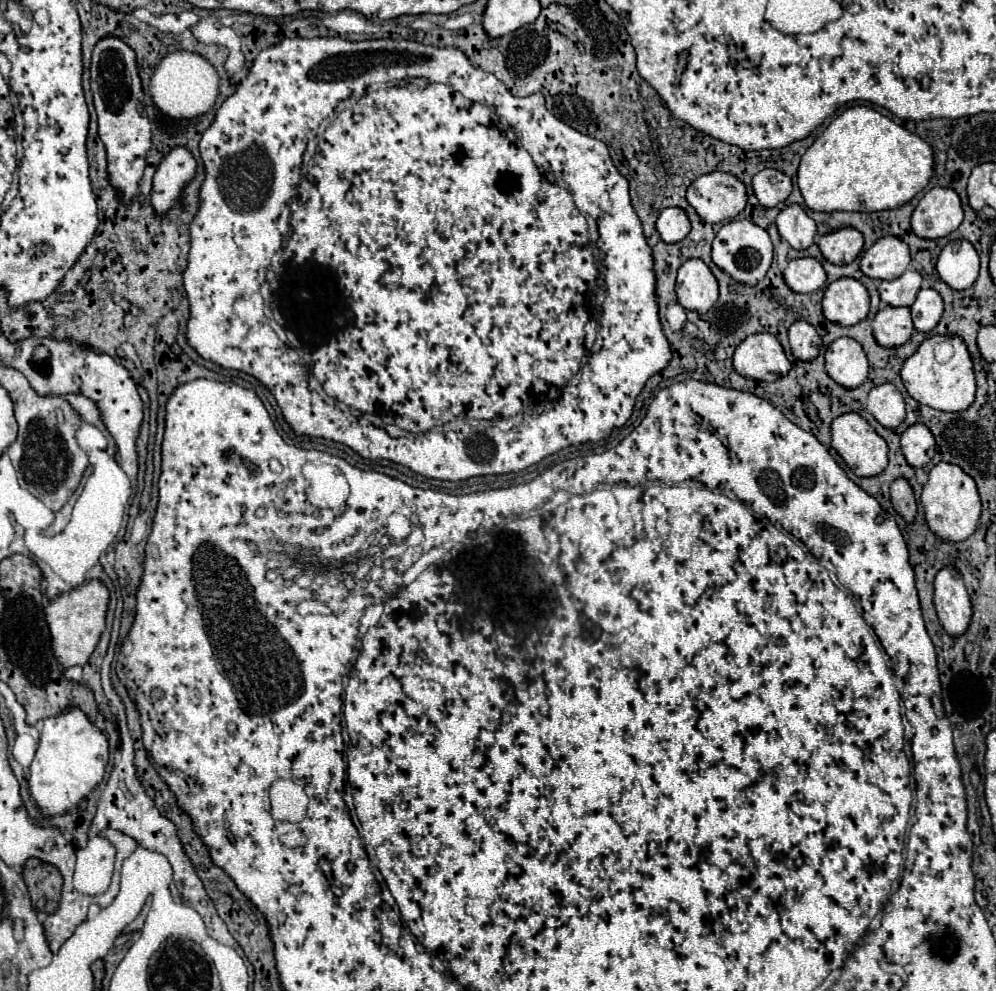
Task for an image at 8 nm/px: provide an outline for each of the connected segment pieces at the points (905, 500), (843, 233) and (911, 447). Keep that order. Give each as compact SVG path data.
M900 477L890 485L890 497L892 497L892 505L894 509L906 519L906 521L914 521L916 517L916 499L914 499L914 489L908 483L908 479Z
M846 225L822 235L818 239L818 247L828 261L836 265L846 265L846 263L852 263L860 255L864 247L864 237L858 229Z
M914 423L910 425L904 433L902 433L902 453L906 457L906 461L918 469L922 465L926 465L936 449L936 441L932 431L924 425L924 423Z

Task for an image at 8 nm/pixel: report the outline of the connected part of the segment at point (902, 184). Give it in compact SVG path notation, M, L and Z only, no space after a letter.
M856 105L840 113L806 149L798 187L812 211L880 211L908 203L932 177L932 149L918 135L872 107Z

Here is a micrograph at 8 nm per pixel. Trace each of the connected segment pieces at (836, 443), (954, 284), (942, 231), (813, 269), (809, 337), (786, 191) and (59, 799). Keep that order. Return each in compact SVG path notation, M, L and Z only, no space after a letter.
M844 413L832 421L832 447L858 477L874 477L888 465L888 445L858 413Z
M966 239L950 241L938 257L936 271L944 283L948 283L952 289L966 289L970 287L980 269L980 257L974 245Z
M932 187L912 213L912 231L924 239L938 239L954 231L962 219L958 193L952 187Z
M800 257L788 263L784 281L796 293L812 293L826 283L826 271L814 257Z
M794 321L788 329L788 337L790 337L790 347L792 347L794 357L798 357L802 361L810 361L818 355L822 339L812 323Z
M764 169L752 179L752 189L762 207L776 207L792 193L792 179L778 169Z
M70 705L56 717L42 723L40 745L30 765L30 795L36 799L42 815L62 815L76 807L102 779L108 763L108 737L82 709Z

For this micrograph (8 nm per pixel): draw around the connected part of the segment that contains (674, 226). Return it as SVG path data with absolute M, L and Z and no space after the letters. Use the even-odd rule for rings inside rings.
M668 207L660 213L656 229L666 243L676 243L690 233L690 221L682 207Z

